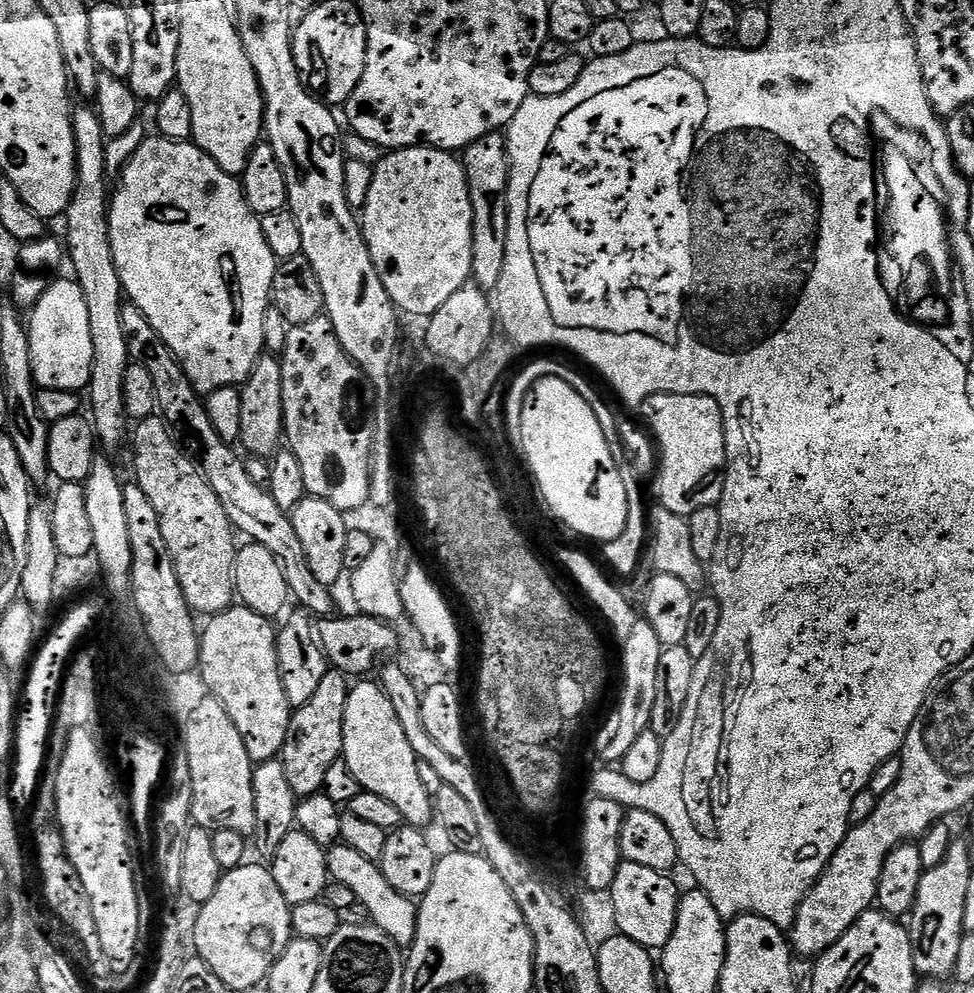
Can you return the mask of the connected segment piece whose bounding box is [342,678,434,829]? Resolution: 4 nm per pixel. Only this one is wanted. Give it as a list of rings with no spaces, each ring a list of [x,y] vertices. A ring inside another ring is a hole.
[[[364,678],[351,685],[344,711],[344,751],[342,758],[346,766],[350,766],[354,778],[358,778],[361,789],[370,794],[379,794],[397,807],[405,821],[411,827],[423,829],[424,824],[433,823],[434,820],[434,796],[433,793],[422,786],[422,778],[418,778],[418,760],[414,750],[410,750],[410,742],[406,740],[406,733],[402,730],[402,722],[398,722],[398,714],[394,712],[394,706],[390,698],[384,693],[379,683]]]

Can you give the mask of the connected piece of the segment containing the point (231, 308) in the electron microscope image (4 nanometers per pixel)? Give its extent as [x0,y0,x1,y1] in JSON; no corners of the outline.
[108,135,278,394]

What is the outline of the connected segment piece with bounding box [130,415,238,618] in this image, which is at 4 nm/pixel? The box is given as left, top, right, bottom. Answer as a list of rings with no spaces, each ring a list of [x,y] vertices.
[[[159,415],[135,425],[130,448],[131,444],[132,452],[136,455],[135,483],[148,495],[150,502],[154,502],[154,510],[158,510],[162,534],[168,539],[174,570],[188,607],[196,614],[205,612],[208,618],[233,607],[237,599],[234,579],[237,537],[208,479],[178,443],[167,420]]]

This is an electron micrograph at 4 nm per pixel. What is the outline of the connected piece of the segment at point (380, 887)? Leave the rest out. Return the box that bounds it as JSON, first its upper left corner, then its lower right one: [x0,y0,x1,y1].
[327,843,418,946]

